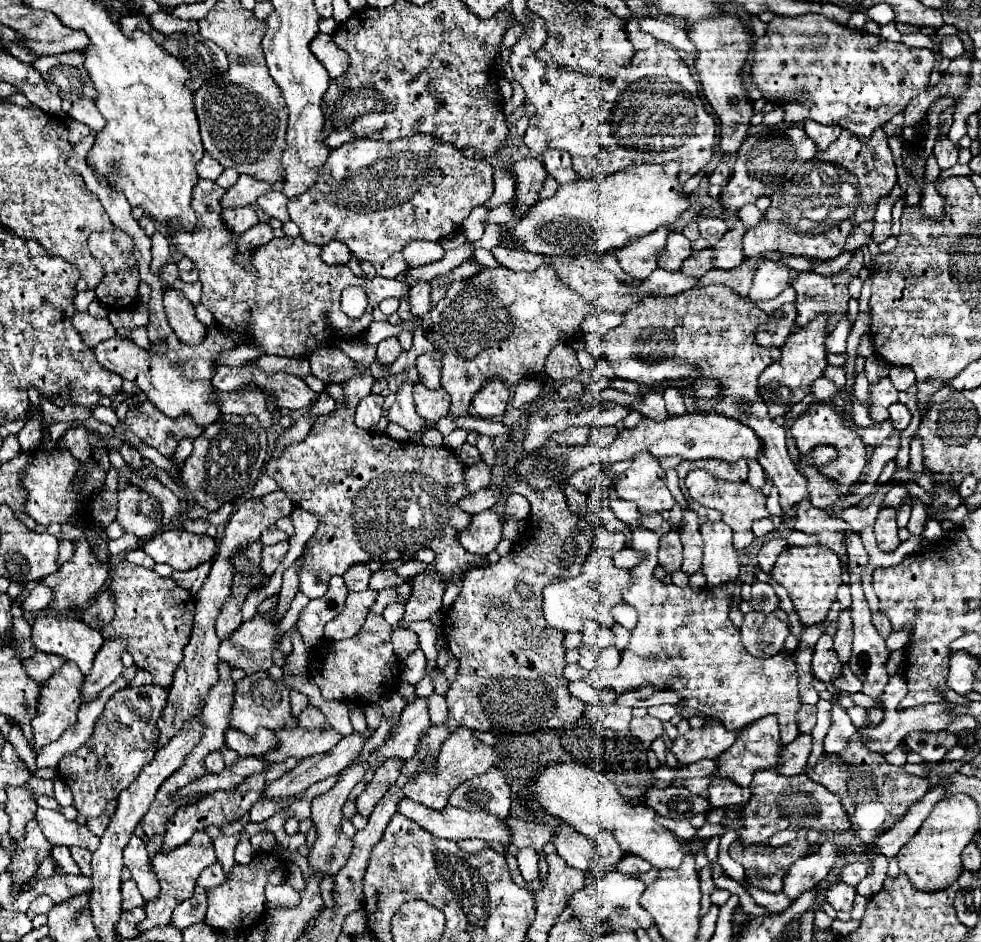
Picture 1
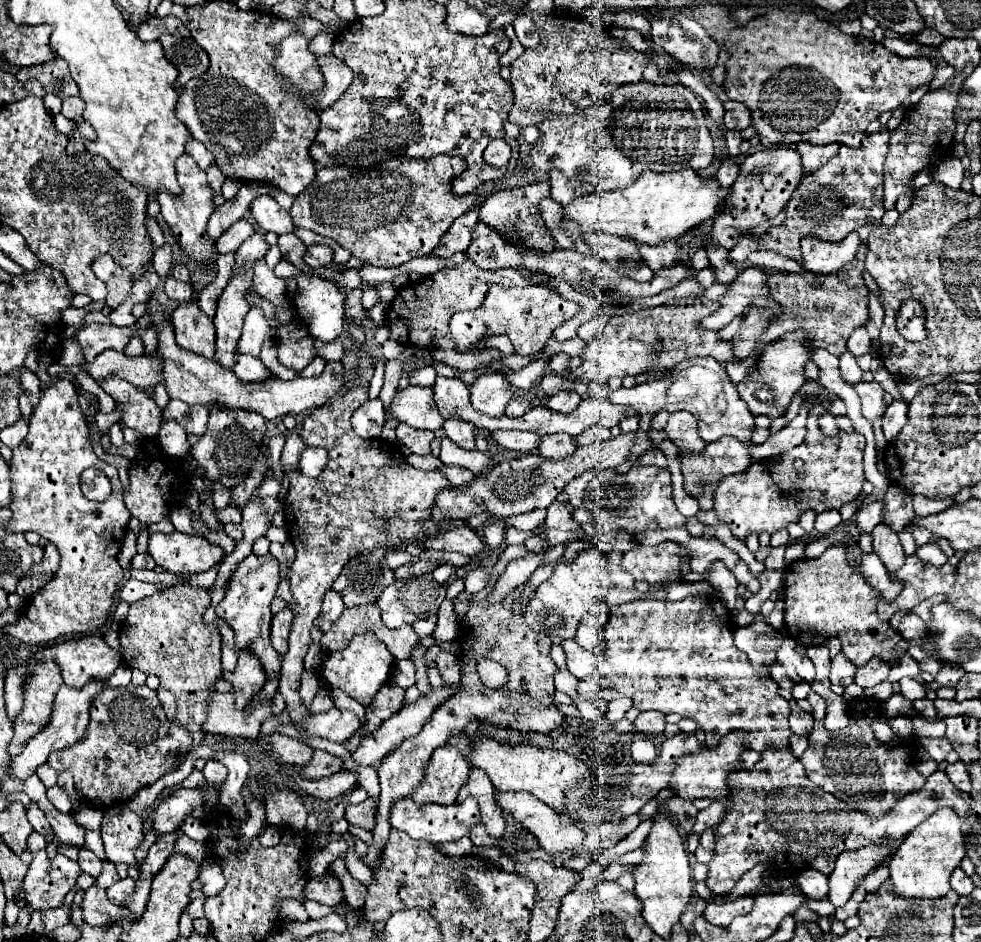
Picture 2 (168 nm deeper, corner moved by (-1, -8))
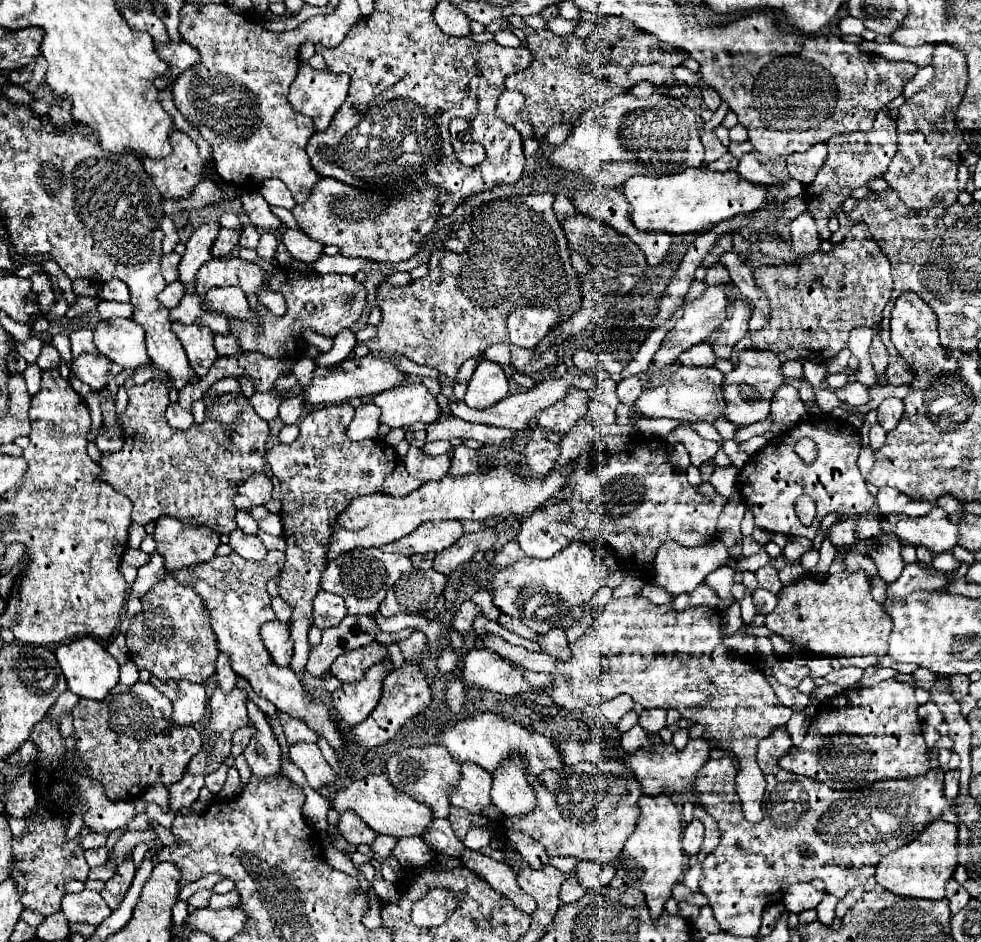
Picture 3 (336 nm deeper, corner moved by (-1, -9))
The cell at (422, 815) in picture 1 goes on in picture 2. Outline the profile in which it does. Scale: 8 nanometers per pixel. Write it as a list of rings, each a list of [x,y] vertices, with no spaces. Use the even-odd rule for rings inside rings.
[[[468,796],[468,800],[464,800],[462,804],[450,804],[450,806],[440,806],[440,804],[420,806],[416,802],[412,802],[410,798],[402,798],[402,800],[398,800],[398,804],[394,804],[392,814],[390,814],[392,828],[404,830],[408,836],[412,836],[416,840],[430,840],[432,844],[460,840],[460,838],[468,836],[470,830],[474,826],[478,826],[480,822],[482,822],[480,810],[478,810],[478,804],[472,800],[472,796]]]

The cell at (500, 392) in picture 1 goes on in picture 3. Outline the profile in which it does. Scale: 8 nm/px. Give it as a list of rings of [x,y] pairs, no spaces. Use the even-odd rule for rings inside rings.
[[[480,361],[476,371],[468,383],[466,391],[466,405],[472,409],[486,409],[508,395],[508,379],[502,367],[494,361]]]

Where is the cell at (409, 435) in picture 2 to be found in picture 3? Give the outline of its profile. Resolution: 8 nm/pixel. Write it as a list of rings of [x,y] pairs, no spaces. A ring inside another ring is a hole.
[[[410,445],[410,451],[404,459],[404,465],[406,465],[406,471],[422,481],[422,483],[428,483],[428,481],[440,481],[448,469],[450,469],[450,457],[448,455],[440,455],[440,457],[426,457],[422,453],[422,449]]]

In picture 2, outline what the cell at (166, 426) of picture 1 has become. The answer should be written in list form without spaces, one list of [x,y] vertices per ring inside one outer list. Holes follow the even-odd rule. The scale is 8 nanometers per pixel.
[[[170,400],[166,408],[162,410],[162,422],[180,422],[180,426],[186,430],[186,434],[204,436],[206,424],[208,424],[208,408],[202,406],[188,406],[178,400]]]

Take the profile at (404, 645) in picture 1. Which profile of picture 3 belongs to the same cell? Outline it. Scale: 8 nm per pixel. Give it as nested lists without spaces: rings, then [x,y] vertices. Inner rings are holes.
[[[348,615],[340,625],[324,631],[322,643],[310,649],[306,669],[315,678],[320,678],[326,669],[330,669],[336,657],[340,657],[346,651],[370,645],[376,633],[378,625],[372,621],[372,617]]]

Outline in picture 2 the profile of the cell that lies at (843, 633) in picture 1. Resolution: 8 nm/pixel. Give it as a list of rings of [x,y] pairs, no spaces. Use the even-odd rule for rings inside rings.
[[[838,652],[832,658],[832,670],[830,670],[830,682],[840,686],[850,686],[854,682],[856,666],[844,656],[844,652]]]

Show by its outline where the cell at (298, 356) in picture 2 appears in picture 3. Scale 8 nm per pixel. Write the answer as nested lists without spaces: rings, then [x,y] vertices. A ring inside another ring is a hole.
[[[344,329],[334,337],[334,347],[328,353],[318,355],[314,361],[318,367],[336,365],[338,361],[344,361],[348,357],[348,353],[354,349],[354,345],[356,345],[356,335],[352,333],[352,329]]]

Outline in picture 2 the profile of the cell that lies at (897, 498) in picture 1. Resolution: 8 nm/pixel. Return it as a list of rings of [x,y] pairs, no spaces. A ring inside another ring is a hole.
[[[874,500],[870,504],[864,504],[858,510],[856,522],[858,522],[862,532],[870,532],[878,522],[882,522],[882,514],[884,514],[884,502],[882,500]]]

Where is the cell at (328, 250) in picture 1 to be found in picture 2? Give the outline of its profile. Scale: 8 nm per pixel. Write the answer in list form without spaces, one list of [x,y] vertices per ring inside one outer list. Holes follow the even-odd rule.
[[[318,244],[318,246],[308,246],[306,254],[304,254],[304,262],[310,268],[322,268],[328,266],[334,260],[334,252],[330,246],[326,244]]]

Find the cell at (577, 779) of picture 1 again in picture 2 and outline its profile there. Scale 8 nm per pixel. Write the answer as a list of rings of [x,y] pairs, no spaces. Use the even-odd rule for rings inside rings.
[[[482,738],[480,742],[476,742],[472,754],[466,760],[470,762],[470,766],[484,770],[498,792],[534,794],[538,800],[544,800],[556,812],[562,812],[562,798],[566,804],[566,790],[576,788],[582,778],[590,776],[590,770],[580,760],[576,760],[574,756],[568,756],[566,752],[534,748],[528,744],[506,746],[490,738]]]

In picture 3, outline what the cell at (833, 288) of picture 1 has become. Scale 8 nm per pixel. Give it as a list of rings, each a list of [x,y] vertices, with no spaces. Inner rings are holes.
[[[856,223],[846,237],[840,243],[834,243],[832,251],[816,251],[812,255],[806,255],[798,261],[790,263],[778,263],[778,265],[764,265],[754,269],[754,281],[760,289],[766,291],[770,299],[770,319],[768,329],[750,333],[752,341],[758,345],[758,349],[770,349],[774,353],[784,353],[788,359],[812,359],[814,355],[818,359],[832,359],[844,349],[848,341],[848,333],[856,327],[874,327],[882,319],[882,309],[890,301],[893,281],[890,271],[890,263],[874,241],[870,237],[870,231],[866,225]]]

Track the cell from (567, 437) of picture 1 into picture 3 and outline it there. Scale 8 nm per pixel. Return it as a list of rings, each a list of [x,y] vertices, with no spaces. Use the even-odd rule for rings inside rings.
[[[534,437],[528,441],[524,449],[524,459],[526,465],[536,473],[536,475],[546,475],[554,467],[554,457],[558,457],[558,443],[544,439],[544,437]]]

